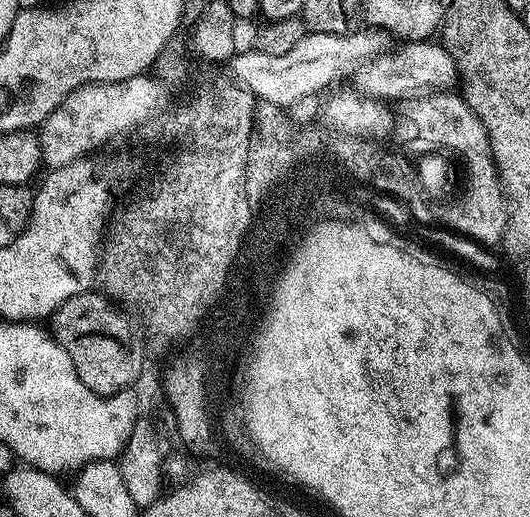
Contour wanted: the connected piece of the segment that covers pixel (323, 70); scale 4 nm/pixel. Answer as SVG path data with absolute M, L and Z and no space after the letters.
M359 28L353 34L311 34L308 32L304 40L299 40L289 52L284 52L284 56L268 56L261 54L259 50L250 48L247 49L247 54L235 53L232 65L239 78L237 81L251 94L260 93L273 101L289 101L294 104L294 98L304 98L312 94L319 95L323 90L333 87L336 77L343 71L350 70L350 67L360 61L362 56L375 59L387 49L386 41L388 41L387 35L377 28Z

